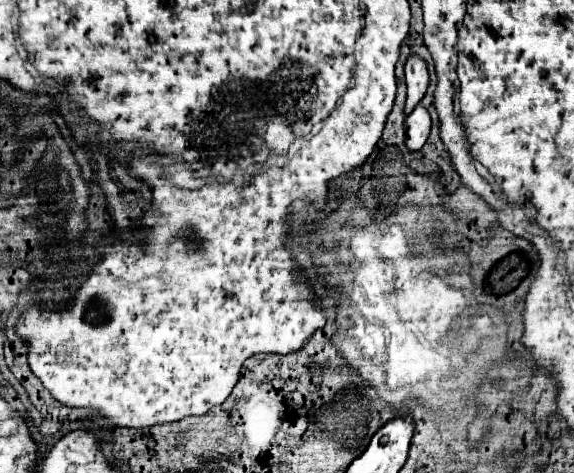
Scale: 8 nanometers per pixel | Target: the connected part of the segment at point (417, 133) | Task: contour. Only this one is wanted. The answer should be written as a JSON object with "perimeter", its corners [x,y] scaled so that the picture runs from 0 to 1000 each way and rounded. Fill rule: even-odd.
{"perimeter":[[[730,218],[706,252],[706,302],[716,319],[726,319],[740,307],[744,290],[747,290],[747,277],[751,277],[751,247],[744,239],[744,230]]]}

